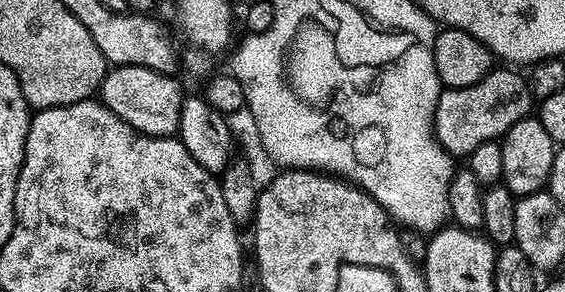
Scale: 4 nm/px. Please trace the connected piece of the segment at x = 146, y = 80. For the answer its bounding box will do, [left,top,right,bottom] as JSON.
[100,66,184,138]

